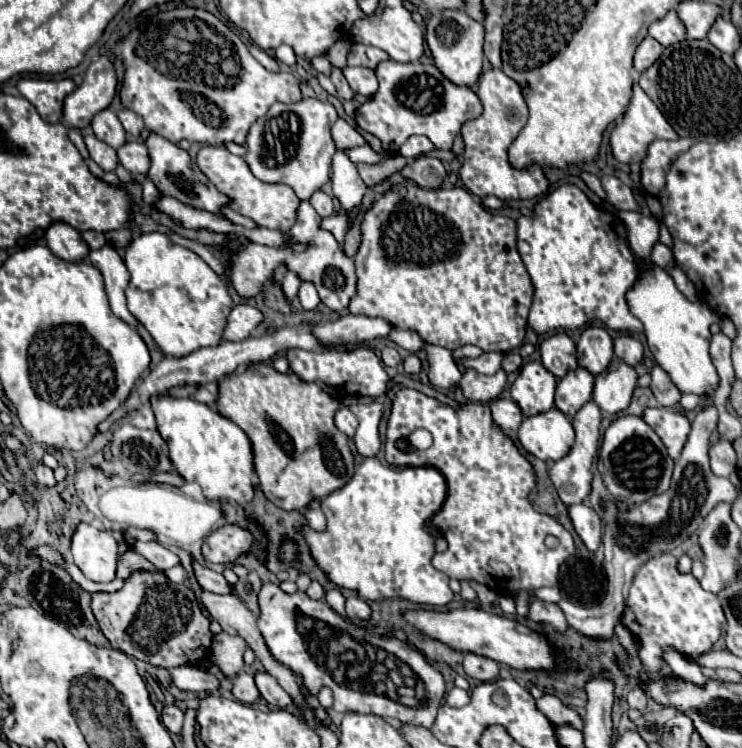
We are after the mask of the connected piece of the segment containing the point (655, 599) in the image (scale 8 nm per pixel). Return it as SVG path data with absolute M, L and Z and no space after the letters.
M662 553L646 561L634 577L626 609L622 613L622 623L638 639L638 657L648 681L664 679L660 669L666 665L662 657L666 651L676 651L696 659L712 649L726 625L726 615L718 597L704 591L692 573L680 573L676 565L678 559L670 553Z

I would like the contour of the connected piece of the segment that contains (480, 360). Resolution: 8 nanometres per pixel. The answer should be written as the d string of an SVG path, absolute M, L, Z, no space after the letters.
M482 353L482 355L476 357L476 359L464 357L464 359L458 361L458 365L472 367L472 369L476 369L478 373L484 373L484 375L492 375L492 373L496 373L496 371L500 369L502 357L504 357L502 353Z

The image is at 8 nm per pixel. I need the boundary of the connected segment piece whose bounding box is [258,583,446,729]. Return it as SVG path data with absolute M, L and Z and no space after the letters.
M264 583L260 589L260 617L258 617L258 629L270 649L270 653L282 663L288 665L300 679L302 685L310 693L318 693L320 687L330 687L334 693L334 705L332 709L338 713L372 713L378 717L392 717L402 723L412 725L424 725L432 727L436 719L436 711L440 707L440 701L444 699L446 687L440 671L426 663L424 657L408 643L402 643L392 637L368 633L362 627L356 627L354 623L348 623L342 615L338 615L326 601L314 601L306 593L296 591L294 595L284 593L278 585Z

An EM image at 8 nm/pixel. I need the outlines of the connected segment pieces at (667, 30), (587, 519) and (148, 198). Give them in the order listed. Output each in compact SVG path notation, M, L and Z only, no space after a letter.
M674 9L668 11L664 19L652 23L648 33L650 33L650 37L654 37L664 47L670 47L670 45L686 39L686 27L684 27L684 23L680 21L680 17L676 15Z
M584 503L570 505L568 513L578 537L584 541L588 551L596 551L602 543L602 525L598 513L592 507L586 507Z
M144 181L142 183L142 201L144 203L154 203L154 201L158 201L160 199L160 191L152 185L152 181Z

